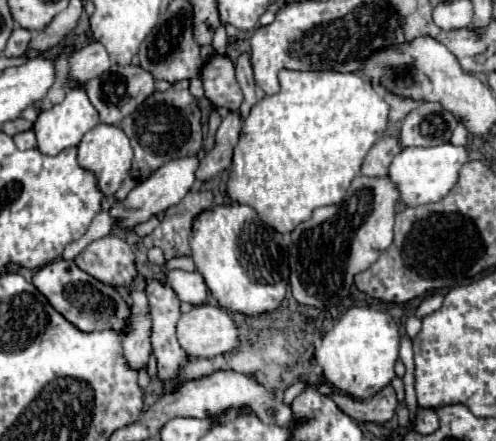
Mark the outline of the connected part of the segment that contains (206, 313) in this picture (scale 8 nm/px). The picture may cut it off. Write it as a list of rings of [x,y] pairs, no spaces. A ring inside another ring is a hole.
[[[198,305],[178,321],[178,341],[190,357],[214,357],[238,347],[232,315],[214,305]]]

